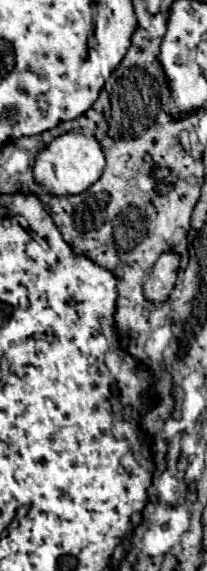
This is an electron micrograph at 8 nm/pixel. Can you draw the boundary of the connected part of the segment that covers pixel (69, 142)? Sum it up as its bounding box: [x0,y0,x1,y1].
[34,133,104,195]

